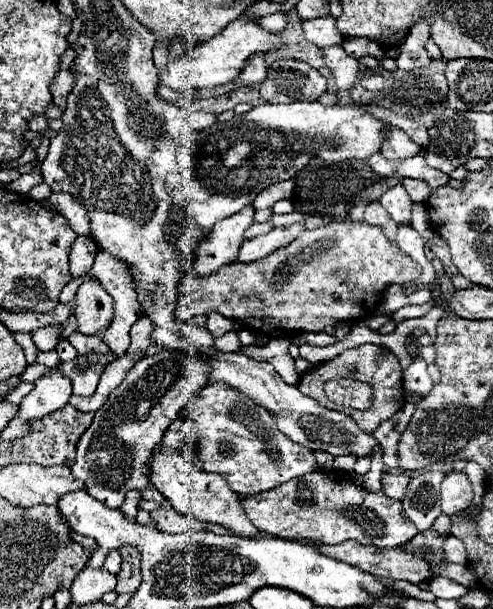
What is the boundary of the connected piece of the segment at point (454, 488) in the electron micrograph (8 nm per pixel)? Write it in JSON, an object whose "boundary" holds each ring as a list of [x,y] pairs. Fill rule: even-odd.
{"boundary":[[[449,472],[441,482],[441,508],[447,516],[461,512],[473,502],[473,486],[463,472]]]}

